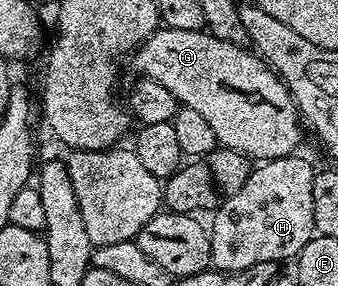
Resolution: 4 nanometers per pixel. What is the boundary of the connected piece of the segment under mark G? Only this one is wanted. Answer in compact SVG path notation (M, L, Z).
M158 27L140 47L133 50L131 60L133 60L134 74L155 79L155 83L163 83L163 87L167 87L167 91L171 91L171 95L175 95L175 99L184 106L184 108L190 109L191 111L199 111L199 115L203 115L203 119L207 119L207 123L211 123L211 131L215 131L218 142L220 142L224 148L239 151L245 154L246 157L256 159L258 162L270 161L276 157L287 157L298 152L297 144L301 141L301 125L303 129L303 121L298 114L297 105L293 101L293 96L290 95L289 89L284 81L257 56L256 52L250 51L246 46L227 43L223 39L211 35L208 31L175 30Z

